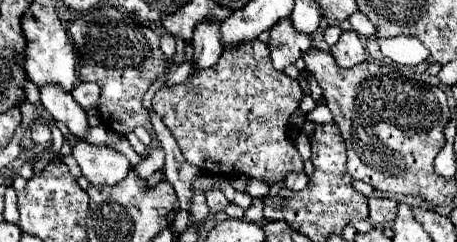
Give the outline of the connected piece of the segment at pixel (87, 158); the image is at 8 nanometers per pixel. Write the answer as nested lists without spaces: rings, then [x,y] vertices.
[[[78,141],[72,149],[72,155],[76,157],[78,165],[82,167],[82,175],[88,177],[88,181],[92,185],[114,185],[114,183],[122,181],[128,175],[128,171],[132,169],[126,155],[122,155],[120,151],[116,151],[114,147],[108,147],[108,145],[92,145],[88,141]]]

